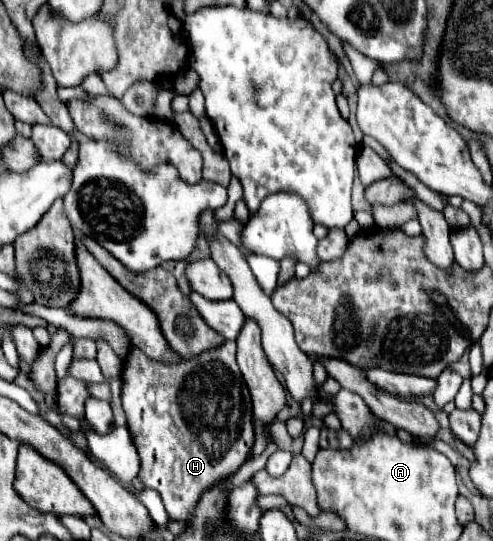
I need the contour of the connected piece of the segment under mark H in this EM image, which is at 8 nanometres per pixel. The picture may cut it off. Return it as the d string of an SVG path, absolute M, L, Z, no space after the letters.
M226 339L216 347L216 353L204 351L198 357L180 357L174 363L150 361L146 353L132 347L122 369L122 407L140 455L138 479L160 493L170 519L192 519L202 493L232 477L252 453L254 415L250 411L250 391L236 365L236 341Z

